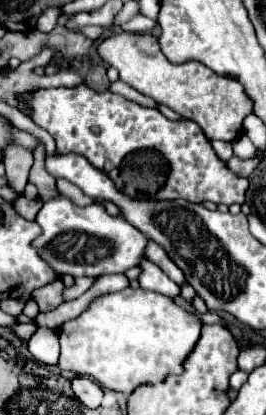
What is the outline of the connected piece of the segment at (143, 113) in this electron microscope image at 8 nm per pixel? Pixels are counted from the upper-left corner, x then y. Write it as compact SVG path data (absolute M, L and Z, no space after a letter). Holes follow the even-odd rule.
M78 85L72 89L66 89L66 87L38 89L36 93L24 93L20 99L26 99L30 103L30 107L32 107L30 117L34 119L34 123L38 123L42 129L46 129L56 139L58 153L84 155L96 169L104 171L106 175L110 175L110 171L112 171L110 179L114 181L118 191L122 191L128 197L130 195L134 199L150 197L150 199L158 199L158 201L172 201L172 199L182 197L192 203L212 201L216 205L220 205L220 203L224 203L224 205L240 203L242 205L244 203L244 195L250 185L249 180L230 171L230 167L216 157L210 141L206 139L206 135L194 121L166 119L158 109L142 107L142 105L128 101L122 95L116 95L110 91L98 93L98 91L90 89L88 85ZM128 157L130 159L134 157L136 163L130 163L130 167L126 169L124 163L128 163Z

